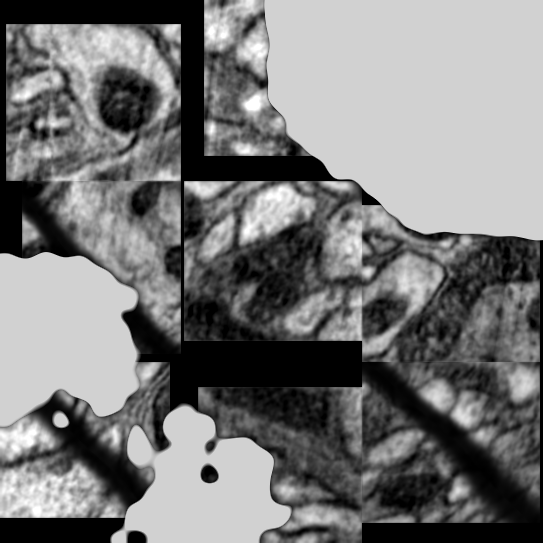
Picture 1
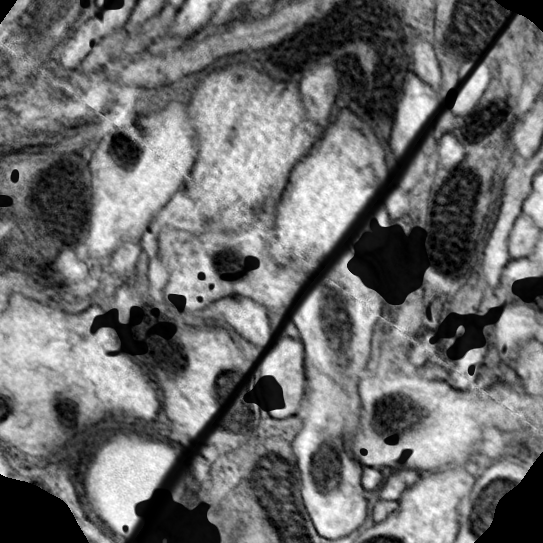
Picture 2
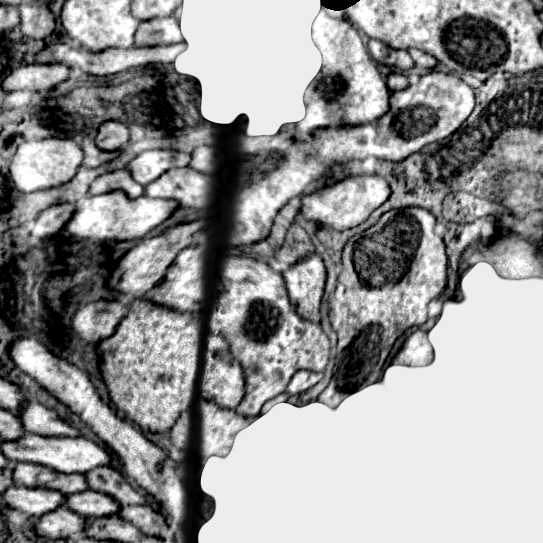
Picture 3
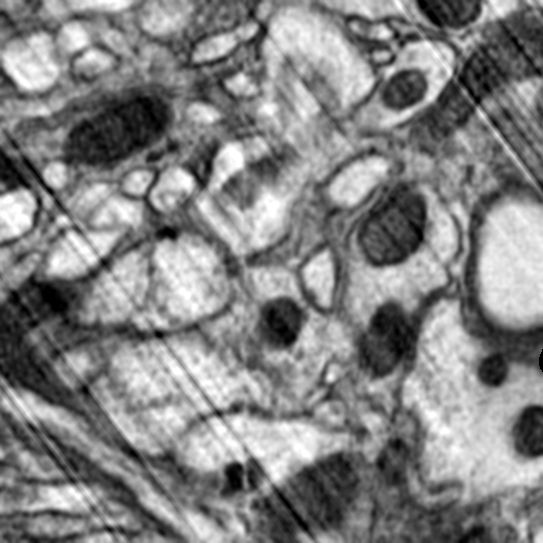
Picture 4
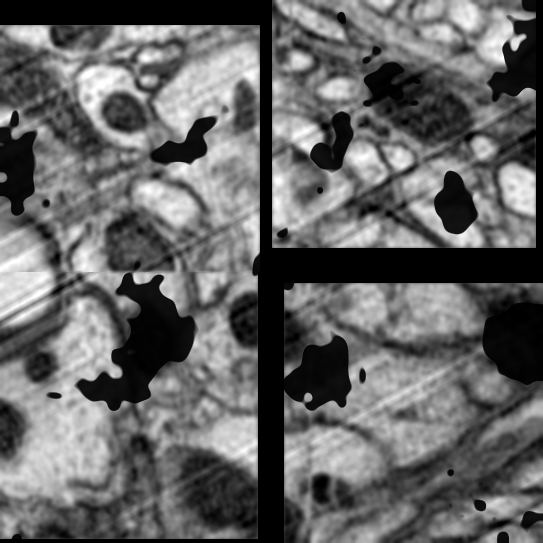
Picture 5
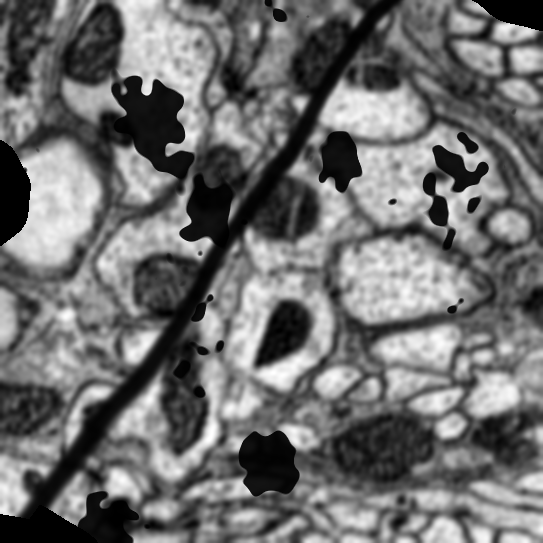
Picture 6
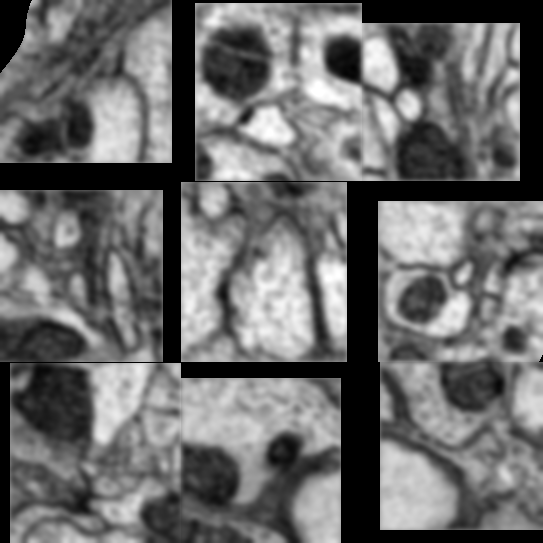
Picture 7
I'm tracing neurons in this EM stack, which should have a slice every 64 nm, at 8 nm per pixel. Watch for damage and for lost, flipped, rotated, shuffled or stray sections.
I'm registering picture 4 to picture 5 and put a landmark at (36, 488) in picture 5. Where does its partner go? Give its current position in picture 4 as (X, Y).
(492, 493)

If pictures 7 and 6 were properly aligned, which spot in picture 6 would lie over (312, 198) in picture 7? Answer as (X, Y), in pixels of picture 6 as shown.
(518, 323)

